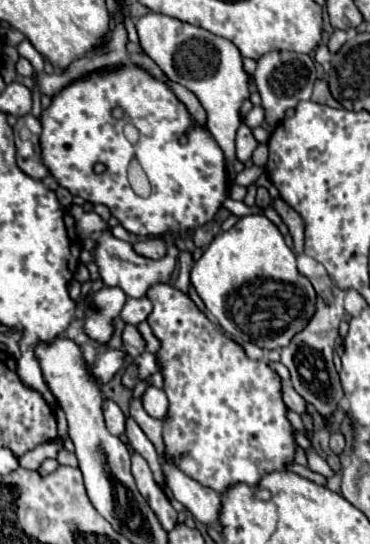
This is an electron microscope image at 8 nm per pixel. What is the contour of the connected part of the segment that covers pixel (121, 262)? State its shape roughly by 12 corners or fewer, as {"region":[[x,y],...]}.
{"region":[[110,231],[94,237],[94,261],[106,287],[144,297],[168,283],[178,249],[148,259]]}

